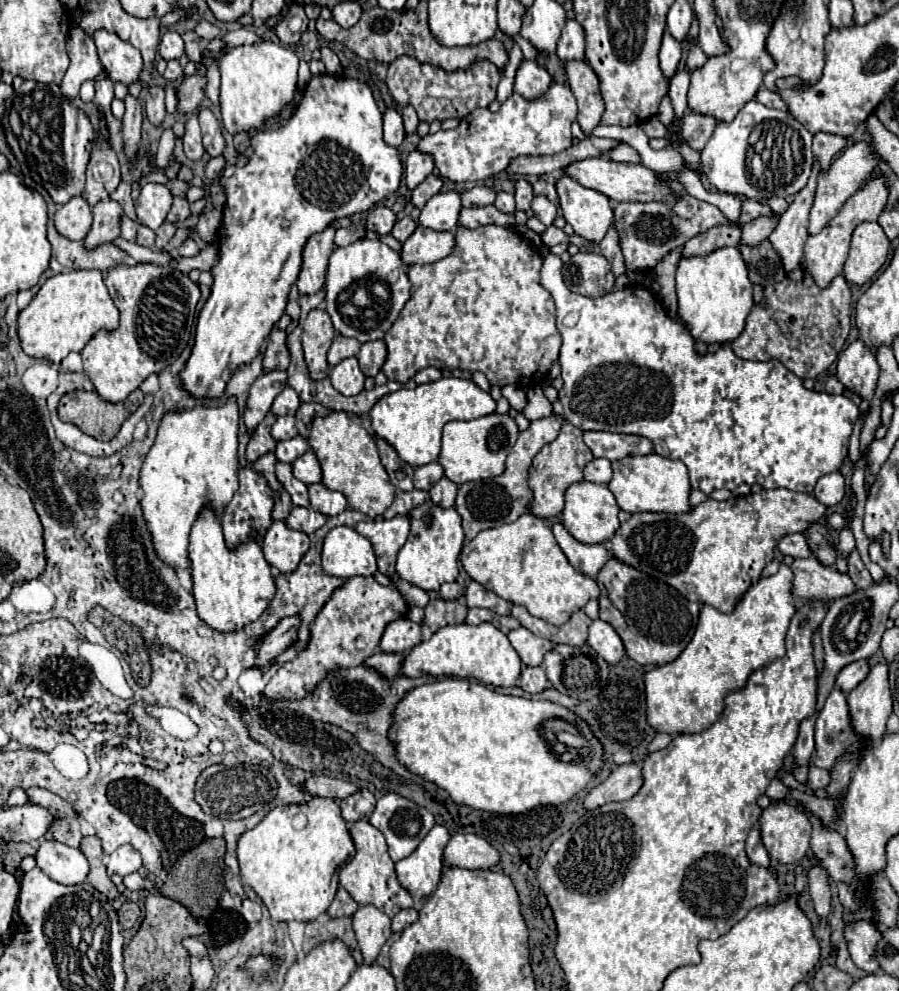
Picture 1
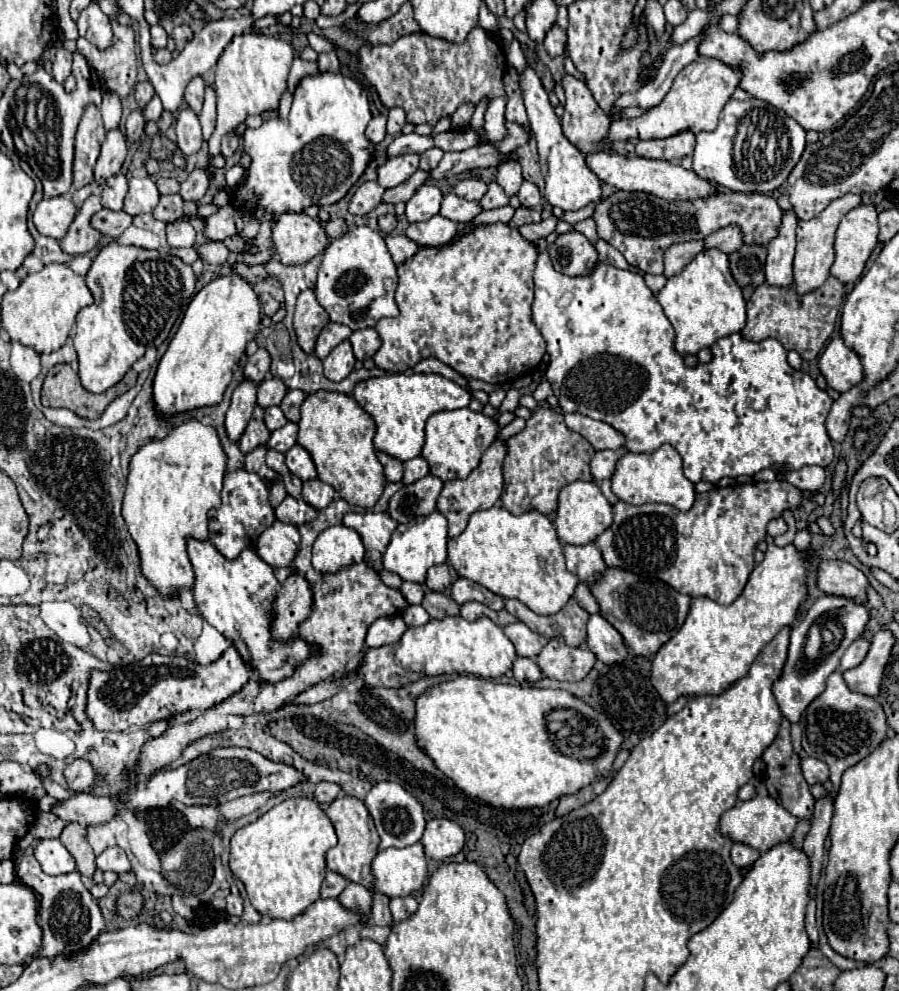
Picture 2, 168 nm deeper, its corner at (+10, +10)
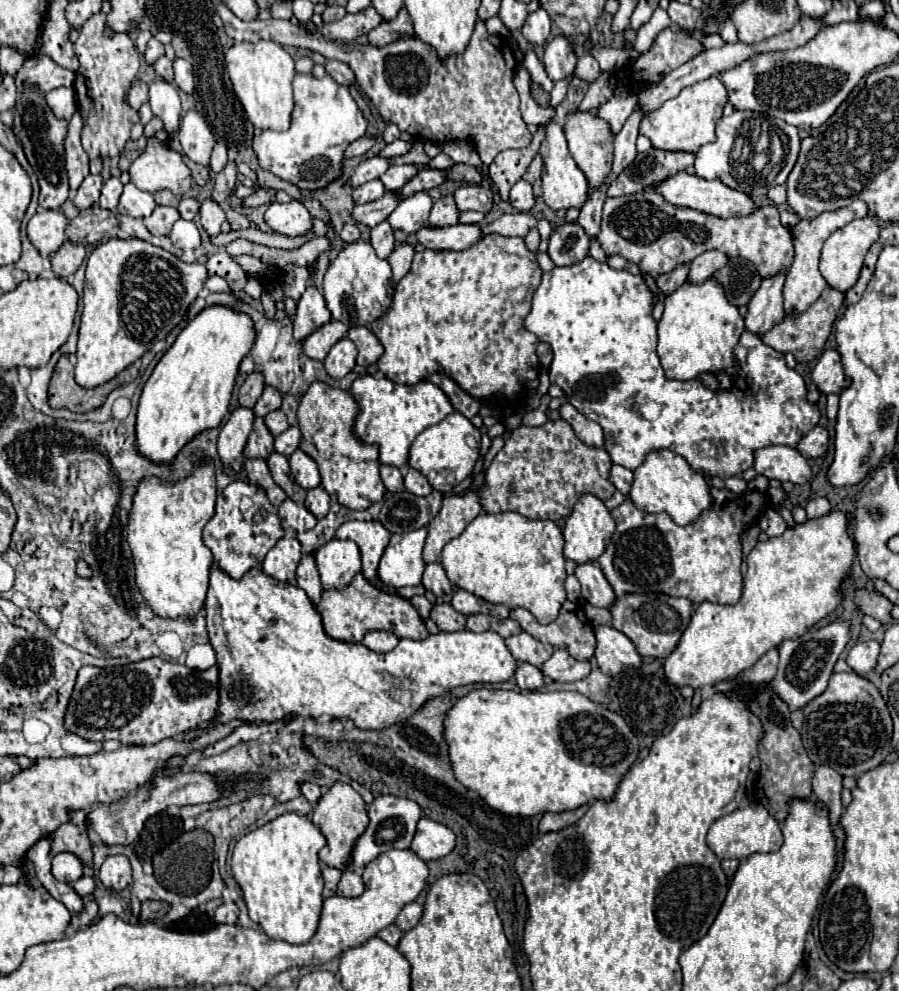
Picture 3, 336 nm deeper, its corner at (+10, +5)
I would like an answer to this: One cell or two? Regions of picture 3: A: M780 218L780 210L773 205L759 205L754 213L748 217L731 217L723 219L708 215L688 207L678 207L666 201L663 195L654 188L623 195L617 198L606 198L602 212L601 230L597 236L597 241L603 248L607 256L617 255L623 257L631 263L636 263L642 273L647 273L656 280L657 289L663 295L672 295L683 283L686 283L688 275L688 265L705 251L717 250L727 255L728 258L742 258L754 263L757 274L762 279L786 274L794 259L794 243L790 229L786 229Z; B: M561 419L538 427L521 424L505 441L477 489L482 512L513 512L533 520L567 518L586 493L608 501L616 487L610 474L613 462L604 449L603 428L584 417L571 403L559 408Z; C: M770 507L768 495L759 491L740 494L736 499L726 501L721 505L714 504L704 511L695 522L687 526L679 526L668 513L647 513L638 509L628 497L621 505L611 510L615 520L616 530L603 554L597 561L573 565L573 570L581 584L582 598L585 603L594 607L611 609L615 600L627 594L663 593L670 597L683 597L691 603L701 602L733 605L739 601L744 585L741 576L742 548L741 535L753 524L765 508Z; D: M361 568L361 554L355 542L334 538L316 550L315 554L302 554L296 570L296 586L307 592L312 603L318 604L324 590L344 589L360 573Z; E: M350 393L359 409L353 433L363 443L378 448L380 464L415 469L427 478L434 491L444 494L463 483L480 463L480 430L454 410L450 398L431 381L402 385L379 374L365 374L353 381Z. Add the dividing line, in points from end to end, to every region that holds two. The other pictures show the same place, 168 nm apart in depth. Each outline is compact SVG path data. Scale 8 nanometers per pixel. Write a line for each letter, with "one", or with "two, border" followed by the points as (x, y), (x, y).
A: two, border (687, 265), (678, 264), (669, 272), (663, 273), (655, 279)
B: two, border (561, 418), (570, 425), (574, 433), (586, 444), (603, 448)
C: two, border (597, 561), (599, 568), (617, 598)
D: two, border (314, 554), (319, 582), (324, 589)
E: two, border (453, 410), (434, 424), (427, 426), (412, 441), (408, 449), (407, 466)

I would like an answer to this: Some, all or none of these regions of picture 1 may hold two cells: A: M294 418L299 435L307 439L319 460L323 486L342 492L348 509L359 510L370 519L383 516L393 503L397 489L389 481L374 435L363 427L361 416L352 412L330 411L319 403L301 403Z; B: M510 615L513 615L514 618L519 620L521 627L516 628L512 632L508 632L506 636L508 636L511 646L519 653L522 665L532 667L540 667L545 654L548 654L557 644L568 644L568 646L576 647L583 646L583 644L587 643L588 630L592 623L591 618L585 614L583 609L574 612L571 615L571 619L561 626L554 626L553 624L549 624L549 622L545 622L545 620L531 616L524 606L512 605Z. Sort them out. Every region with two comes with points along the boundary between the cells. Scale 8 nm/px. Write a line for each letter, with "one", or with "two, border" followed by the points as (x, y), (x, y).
A: two, border (330, 411), (324, 415), (318, 415), (311, 422), (307, 438)
B: two, border (521, 627), (524, 626), (536, 635), (546, 637), (556, 644)

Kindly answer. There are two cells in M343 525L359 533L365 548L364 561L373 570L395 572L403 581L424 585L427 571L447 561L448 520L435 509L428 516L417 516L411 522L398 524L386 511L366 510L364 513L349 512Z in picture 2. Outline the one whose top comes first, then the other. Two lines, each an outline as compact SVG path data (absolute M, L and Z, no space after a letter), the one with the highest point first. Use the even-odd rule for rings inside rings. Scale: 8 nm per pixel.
M437 509L428 516L417 516L411 522L398 524L391 533L389 545L383 553L383 569L395 572L403 581L424 585L427 571L432 566L448 563L447 541L448 520Z
M366 510L364 513L349 512L343 517L342 523L361 536L365 548L365 563L375 571L382 570L384 550L387 549L391 533L398 523L386 511L373 510Z

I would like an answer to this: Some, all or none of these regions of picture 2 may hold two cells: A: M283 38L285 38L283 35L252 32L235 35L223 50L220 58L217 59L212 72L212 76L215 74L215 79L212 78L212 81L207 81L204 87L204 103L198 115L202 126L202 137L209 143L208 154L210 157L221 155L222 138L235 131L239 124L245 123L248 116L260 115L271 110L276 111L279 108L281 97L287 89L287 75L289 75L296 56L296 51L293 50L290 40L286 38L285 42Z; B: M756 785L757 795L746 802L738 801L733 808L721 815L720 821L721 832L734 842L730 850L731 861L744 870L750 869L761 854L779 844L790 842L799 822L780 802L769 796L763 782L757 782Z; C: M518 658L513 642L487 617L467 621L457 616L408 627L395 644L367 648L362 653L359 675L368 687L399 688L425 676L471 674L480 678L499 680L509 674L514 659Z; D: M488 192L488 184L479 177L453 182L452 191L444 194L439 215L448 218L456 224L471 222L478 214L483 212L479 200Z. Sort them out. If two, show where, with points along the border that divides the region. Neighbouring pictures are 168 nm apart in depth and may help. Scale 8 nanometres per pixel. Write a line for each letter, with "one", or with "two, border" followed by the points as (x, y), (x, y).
A: two, border (212, 80), (215, 92), (215, 124), (208, 140)
B: two, border (734, 842), (741, 841), (747, 843), (760, 854)
C: one
D: two, border (451, 191), (460, 197), (478, 202)

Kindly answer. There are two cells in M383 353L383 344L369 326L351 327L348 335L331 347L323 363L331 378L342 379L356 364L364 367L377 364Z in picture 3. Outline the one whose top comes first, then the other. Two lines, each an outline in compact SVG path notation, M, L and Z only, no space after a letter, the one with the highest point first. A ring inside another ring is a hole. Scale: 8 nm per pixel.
M369 326L348 328L348 335L346 336L357 347L356 364L364 365L364 367L368 367L373 363L377 364L377 361L384 353L384 348L378 337L371 332Z
M347 336L343 337L331 347L327 357L323 360L327 374L333 379L342 379L354 369L357 354L355 343Z

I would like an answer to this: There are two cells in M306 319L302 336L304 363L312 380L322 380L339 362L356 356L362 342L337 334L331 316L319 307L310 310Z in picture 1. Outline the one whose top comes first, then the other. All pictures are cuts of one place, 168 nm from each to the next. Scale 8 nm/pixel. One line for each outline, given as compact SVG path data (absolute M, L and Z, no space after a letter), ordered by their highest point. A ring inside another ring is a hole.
M313 308L306 319L302 336L304 363L312 380L322 380L328 377L327 354L337 333L326 310Z
M342 334L335 335L327 354L328 369L332 370L339 362L345 360L345 358L356 356L361 349L361 345L362 342L359 342L357 339L343 336Z

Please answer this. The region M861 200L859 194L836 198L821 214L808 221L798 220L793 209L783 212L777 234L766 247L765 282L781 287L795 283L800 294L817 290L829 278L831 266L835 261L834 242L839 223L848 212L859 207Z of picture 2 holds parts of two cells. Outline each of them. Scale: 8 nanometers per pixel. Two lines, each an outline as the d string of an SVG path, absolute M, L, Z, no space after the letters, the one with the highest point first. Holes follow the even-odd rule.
M847 194L833 200L833 202L829 203L825 210L815 216L815 218L808 221L798 220L793 278L796 289L800 294L817 290L817 288L824 284L825 280L829 278L831 266L833 265L833 261L835 261L834 242L836 230L839 223L841 223L841 219L844 218L848 212L859 207L862 203L861 200L861 195L859 194Z
M790 209L783 212L777 234L766 247L765 282L781 287L794 283L793 264L796 253L797 226L798 218L795 211Z

